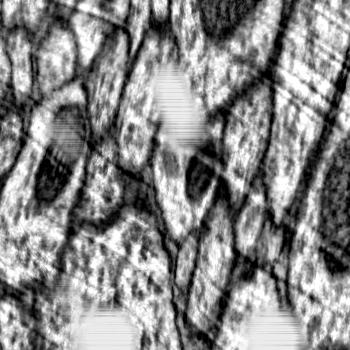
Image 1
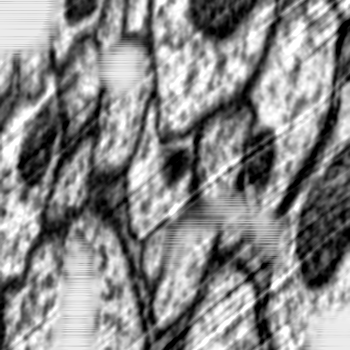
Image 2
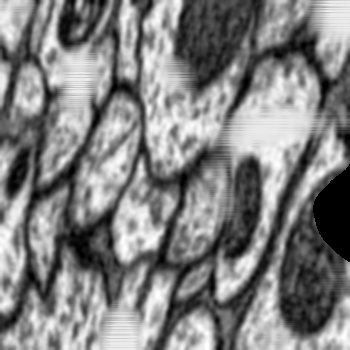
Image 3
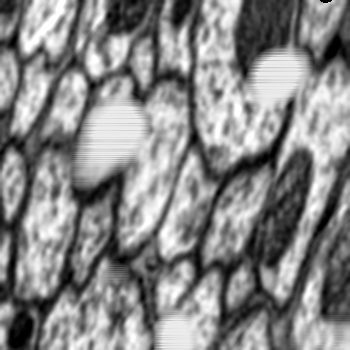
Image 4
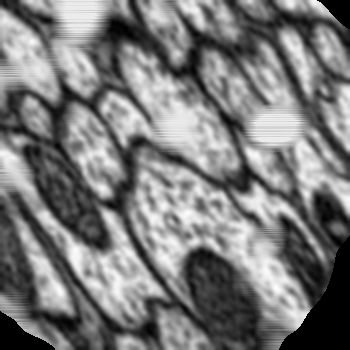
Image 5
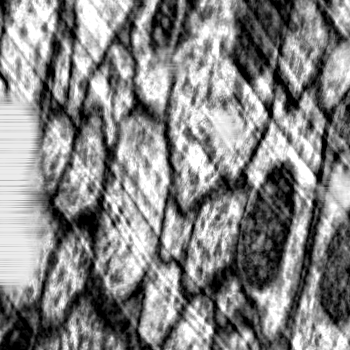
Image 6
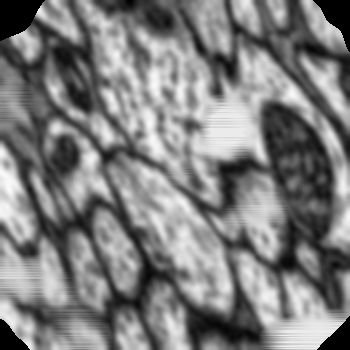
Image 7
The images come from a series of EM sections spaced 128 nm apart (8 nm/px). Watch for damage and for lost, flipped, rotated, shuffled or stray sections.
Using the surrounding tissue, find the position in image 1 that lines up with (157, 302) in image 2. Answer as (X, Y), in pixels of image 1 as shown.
(192, 321)

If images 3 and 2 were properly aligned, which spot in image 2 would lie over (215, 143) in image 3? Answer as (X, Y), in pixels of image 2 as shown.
(239, 114)

